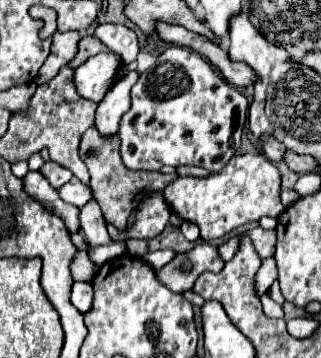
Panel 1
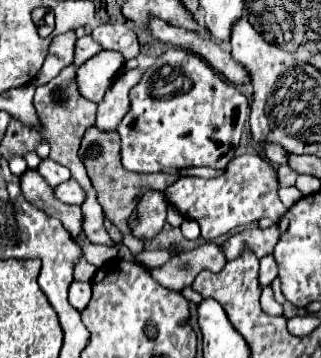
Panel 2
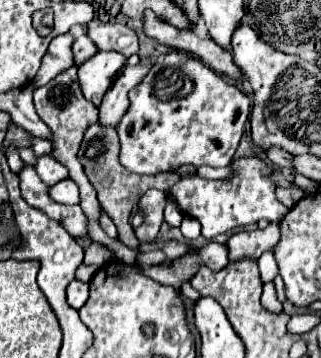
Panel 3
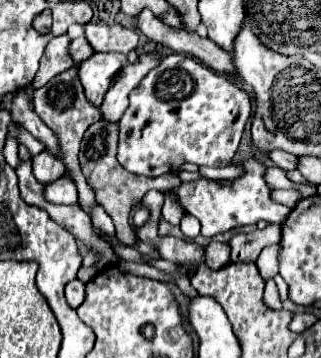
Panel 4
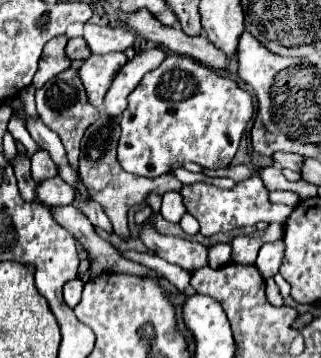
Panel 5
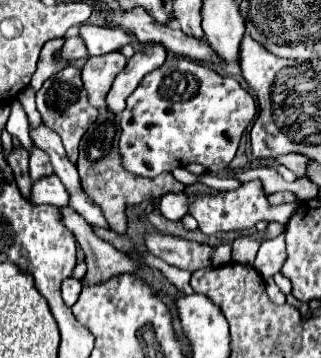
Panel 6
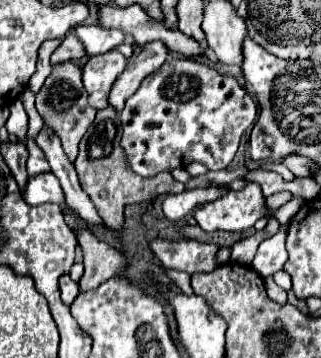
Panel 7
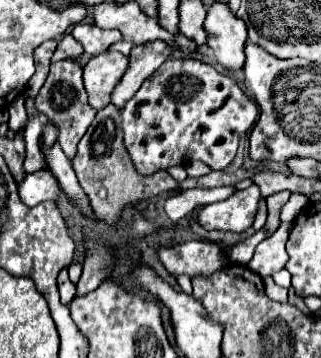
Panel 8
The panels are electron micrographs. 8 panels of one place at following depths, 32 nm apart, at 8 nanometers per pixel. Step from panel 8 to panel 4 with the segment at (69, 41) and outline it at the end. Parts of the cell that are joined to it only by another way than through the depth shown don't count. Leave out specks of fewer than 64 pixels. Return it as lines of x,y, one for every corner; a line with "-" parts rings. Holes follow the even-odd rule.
80,36
80,38
72,40
72,44
70,44
70,54
72,54
72,60
74,60
76,64
80,64
80,62
88,60
88,58
94,54
94,48
92,48
90,42
86,40
86,36

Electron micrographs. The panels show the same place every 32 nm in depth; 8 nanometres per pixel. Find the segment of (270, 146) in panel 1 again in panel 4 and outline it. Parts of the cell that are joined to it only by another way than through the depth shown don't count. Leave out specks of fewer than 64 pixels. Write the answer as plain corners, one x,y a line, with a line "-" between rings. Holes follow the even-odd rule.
272,150
270,154
270,160
276,164
276,166
280,166
282,170
294,170
296,168
296,156
294,154
288,154
288,152
284,152
284,150

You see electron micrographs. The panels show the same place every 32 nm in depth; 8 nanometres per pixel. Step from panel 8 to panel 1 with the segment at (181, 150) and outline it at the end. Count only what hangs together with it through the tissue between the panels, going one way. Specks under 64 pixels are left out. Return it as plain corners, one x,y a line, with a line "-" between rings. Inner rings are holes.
172,46
156,58
152,68
140,72
138,82
132,88
132,108
122,116
118,132
122,142
122,160
130,170
162,170
164,166
176,168
192,164
218,172
238,150
246,116
246,96
228,84
204,56
190,48

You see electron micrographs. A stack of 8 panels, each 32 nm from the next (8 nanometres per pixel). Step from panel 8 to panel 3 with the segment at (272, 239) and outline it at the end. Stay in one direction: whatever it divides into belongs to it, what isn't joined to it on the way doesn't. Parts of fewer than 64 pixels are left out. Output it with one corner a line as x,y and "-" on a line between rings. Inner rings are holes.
264,252
260,258
258,258
258,266
260,266
260,280
266,284
266,282
272,282
278,274
278,264
276,264
276,258
274,258
274,252

